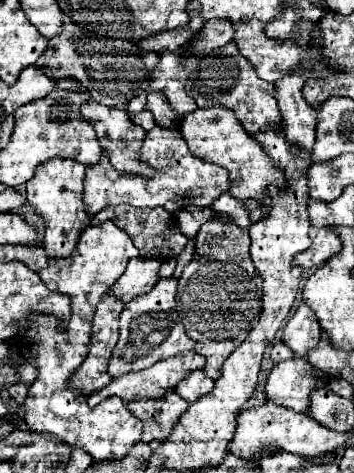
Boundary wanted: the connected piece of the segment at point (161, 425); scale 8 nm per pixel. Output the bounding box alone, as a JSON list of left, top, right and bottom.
[127,390,187,442]

